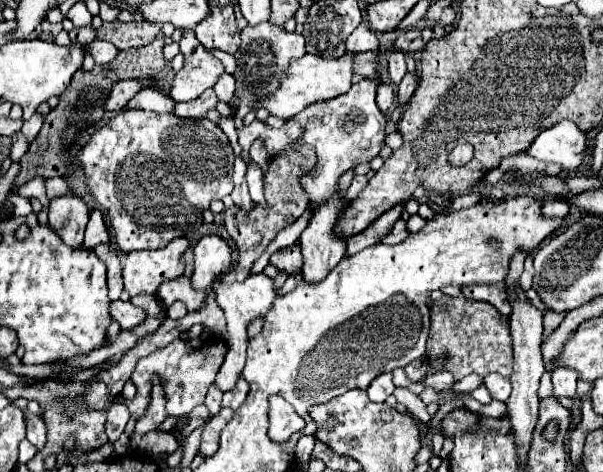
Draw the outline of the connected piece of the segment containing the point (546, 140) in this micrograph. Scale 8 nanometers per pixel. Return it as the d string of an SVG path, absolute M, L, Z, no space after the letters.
M563 121L537 135L525 153L545 163L557 163L569 171L581 165L585 151L587 135L575 123Z

